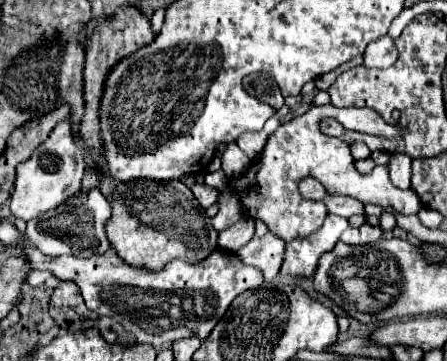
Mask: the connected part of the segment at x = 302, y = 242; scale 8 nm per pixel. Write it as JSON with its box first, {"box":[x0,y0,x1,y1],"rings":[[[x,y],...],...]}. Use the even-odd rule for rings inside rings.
{"box":[281,215,349,277],"rings":[[[329,215],[321,227],[319,233],[313,233],[311,237],[289,241],[287,253],[281,265],[281,275],[291,277],[313,277],[317,269],[317,261],[325,251],[331,251],[335,243],[339,241],[341,233],[349,227],[347,219]]]}

